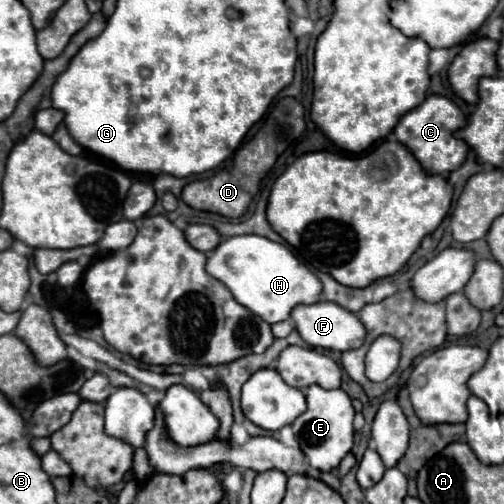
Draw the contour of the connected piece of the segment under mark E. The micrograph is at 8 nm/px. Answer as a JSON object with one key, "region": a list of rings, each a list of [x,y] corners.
{"region":[[[317,384],[307,388],[307,410],[291,424],[299,448],[309,458],[309,464],[321,472],[331,472],[339,466],[345,454],[353,446],[353,416],[355,410],[351,406],[351,398],[341,390],[325,390]]]}

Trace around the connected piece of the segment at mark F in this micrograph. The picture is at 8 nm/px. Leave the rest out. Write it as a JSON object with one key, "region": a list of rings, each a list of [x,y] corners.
{"region":[[[315,302],[315,304],[301,304],[293,308],[291,314],[297,332],[301,334],[301,338],[313,346],[313,348],[327,348],[327,350],[353,350],[359,348],[365,340],[365,328],[361,326],[359,318],[355,314],[349,314],[349,310],[341,310],[341,306],[337,306],[335,302]]]}

